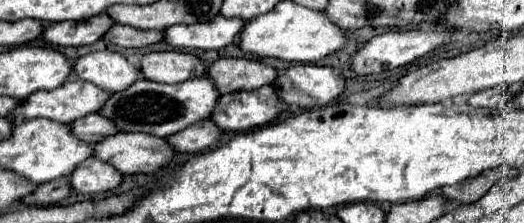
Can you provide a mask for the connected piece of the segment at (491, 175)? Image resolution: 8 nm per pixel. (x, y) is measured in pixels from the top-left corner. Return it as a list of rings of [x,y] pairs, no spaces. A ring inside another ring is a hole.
[[[491,168],[491,170],[481,172],[479,176],[473,176],[469,180],[463,180],[459,184],[443,186],[441,192],[443,192],[443,196],[447,200],[457,200],[457,202],[469,204],[469,202],[479,200],[493,184],[497,184],[499,178],[503,178],[503,170],[501,168]]]

